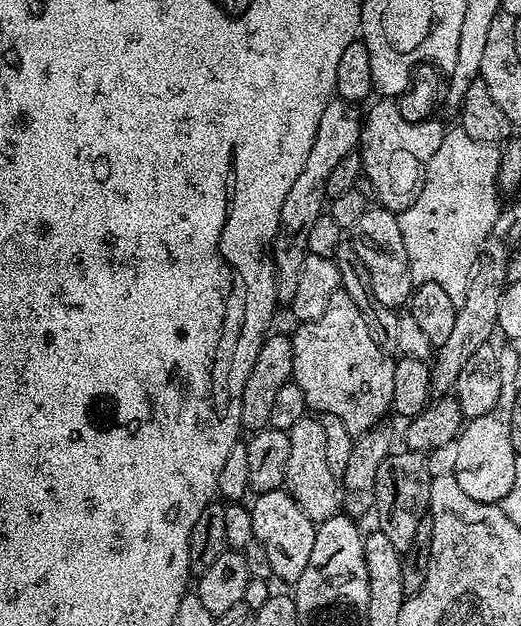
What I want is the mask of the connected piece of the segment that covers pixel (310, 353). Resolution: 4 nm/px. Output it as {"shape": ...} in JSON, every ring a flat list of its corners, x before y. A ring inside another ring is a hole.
{"shape":[[340,288,333,292,322,316,312,322,300,322,294,328,291,376,305,395,308,411,337,416,352,436,376,429,382,423,379,421,392,413,395,362,371,339,361,308]]}

